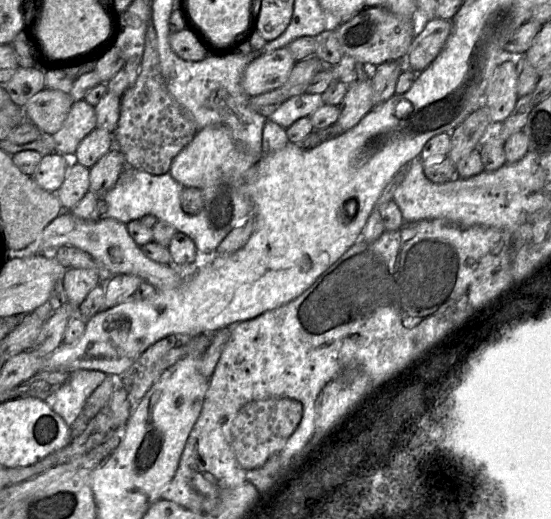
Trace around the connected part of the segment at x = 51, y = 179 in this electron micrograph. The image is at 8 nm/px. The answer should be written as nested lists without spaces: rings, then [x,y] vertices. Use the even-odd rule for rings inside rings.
[[[56,151],[43,155],[32,177],[42,189],[56,193],[65,180],[70,160]]]

